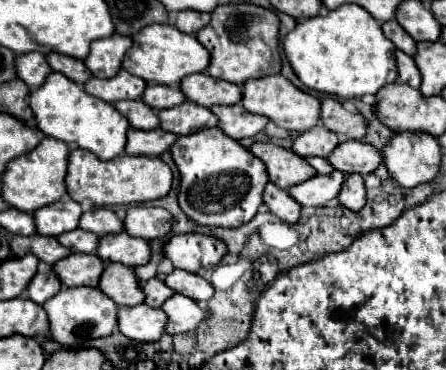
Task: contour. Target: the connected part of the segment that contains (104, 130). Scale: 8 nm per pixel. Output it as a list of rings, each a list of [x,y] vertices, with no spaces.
[[[51,72],[45,82],[29,94],[29,106],[37,120],[37,128],[51,138],[67,142],[69,146],[77,146],[93,152],[99,160],[111,160],[125,152],[127,144],[127,120],[115,112],[113,104],[107,104],[99,98],[83,92],[83,86],[71,84],[71,80],[59,76],[59,72]]]

